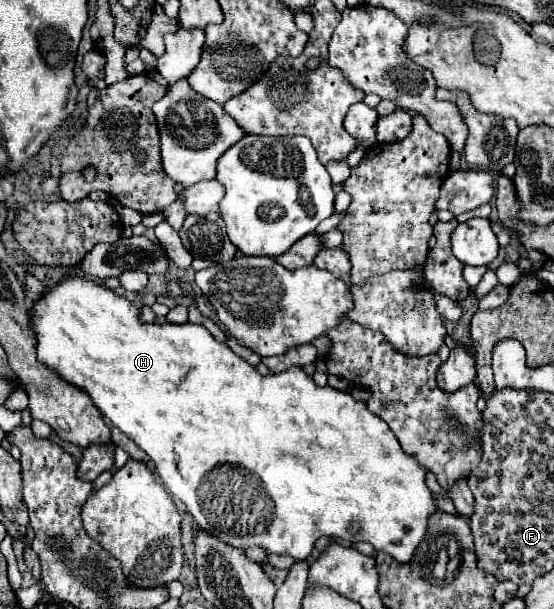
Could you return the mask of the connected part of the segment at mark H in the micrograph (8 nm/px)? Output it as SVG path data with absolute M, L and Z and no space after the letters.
M70 278L60 282L52 292L48 292L42 300L34 304L32 312L36 314L32 326L38 338L38 360L54 372L58 372L66 382L88 392L96 408L150 456L154 470L162 478L166 490L184 504L186 512L194 516L194 520L206 534L216 536L218 540L240 550L258 546L264 548L268 554L292 556L294 560L306 560L320 536L332 536L344 544L370 542L376 552L382 550L400 564L412 558L416 546L426 534L428 518L438 510L438 506L434 494L426 486L426 468L416 458L402 452L402 446L388 428L388 424L380 416L374 416L368 410L366 402L354 400L350 394L334 390L330 386L316 386L312 376L308 376L300 366L292 366L278 374L262 376L256 372L254 366L236 356L228 346L218 342L200 324L140 324L136 306L132 306L126 298L118 296L116 292L104 290L104 286L98 286L84 278Z

